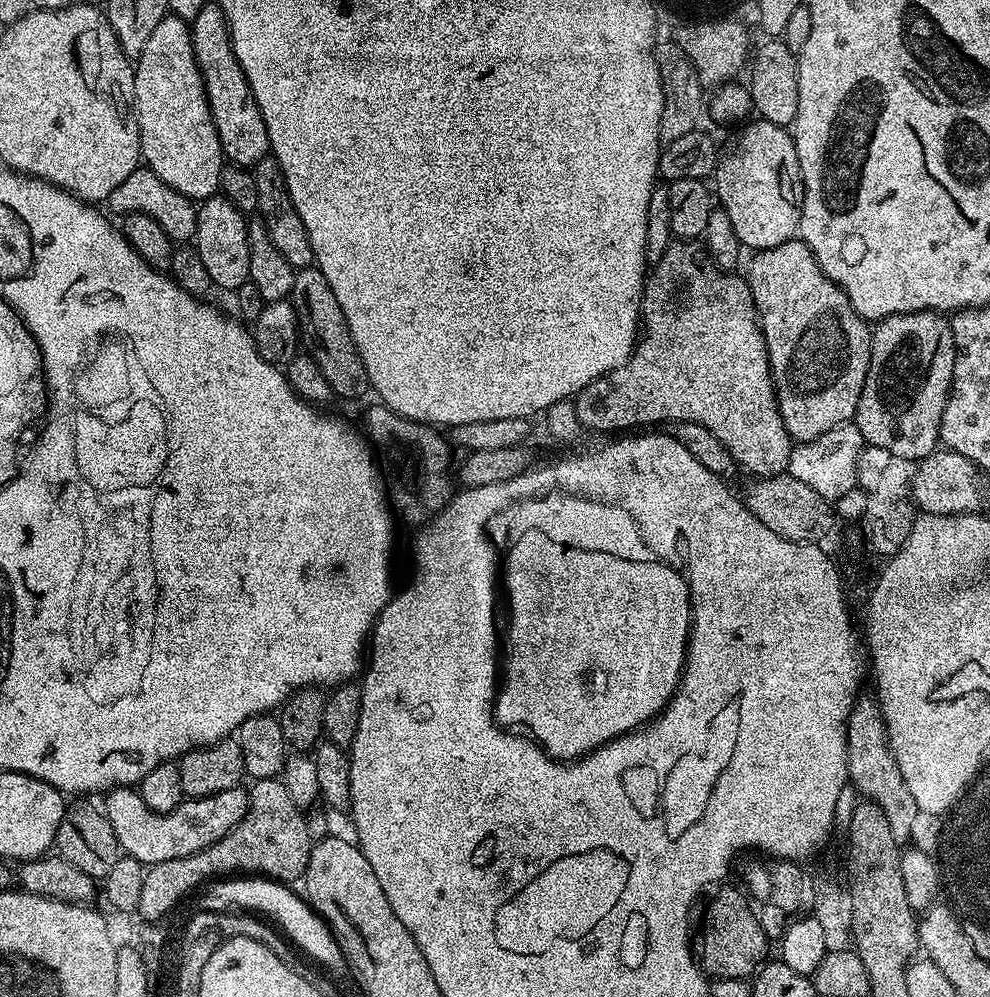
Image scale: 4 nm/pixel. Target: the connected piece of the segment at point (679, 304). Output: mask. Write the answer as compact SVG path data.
M673 242L668 245L666 254L662 256L651 271L647 273L644 286L644 298L640 301L640 314L642 317L642 335L634 345L634 351L628 357L628 361L622 366L618 366L612 372L600 376L594 382L590 382L575 397L574 405L576 415L586 425L593 428L600 434L616 434L621 430L636 430L639 424L644 426L664 426L667 420L679 423L697 423L706 429L713 431L716 438L728 448L730 454L735 458L737 465L748 472L753 472L756 478L765 478L785 475L788 471L788 463L791 461L791 452L794 441L788 435L786 426L782 422L780 407L776 401L776 386L772 383L772 374L768 367L768 347L764 341L764 331L760 329L760 318L756 314L756 303L752 297L752 291L747 279L740 274L729 274L719 268L712 261L712 257L699 243L696 242Z

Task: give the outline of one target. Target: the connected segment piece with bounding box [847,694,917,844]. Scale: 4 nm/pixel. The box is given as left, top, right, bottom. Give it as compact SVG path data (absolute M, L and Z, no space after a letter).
M859 695L856 699L851 713L847 720L847 768L849 781L852 786L856 786L862 796L869 801L879 805L881 810L886 814L888 823L899 843L904 844L912 828L914 828L917 818L915 811L917 802L906 785L906 780L902 774L901 767L898 766L896 755L893 753L889 740L888 723L884 718L879 699L875 696Z

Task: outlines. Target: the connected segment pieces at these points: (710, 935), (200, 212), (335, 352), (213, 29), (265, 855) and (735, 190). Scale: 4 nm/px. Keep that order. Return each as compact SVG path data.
M739 887L719 888L715 889L717 892L713 894L712 901L704 912L704 941L698 944L698 956L702 961L703 971L712 978L751 977L765 963L768 936L756 917L757 909Z
M222 194L211 196L196 209L196 235L194 247L202 258L202 266L210 273L217 289L235 290L249 283L250 242L248 241L248 220Z
M315 266L299 269L294 278L290 303L296 312L303 347L321 368L335 395L340 400L341 398L356 400L359 396L369 395L370 385L366 366L350 334L346 314L342 314L342 306L338 306L338 298L334 298L334 290L330 290L330 282L326 282L326 274L322 274Z
M205 2L202 10L198 10L196 17L190 21L190 27L194 58L198 62L200 73L204 79L206 98L210 106L212 121L218 130L218 142L224 151L224 159L241 168L251 169L263 156L269 155L268 131L266 130L266 122L262 118L262 110L258 110L258 102L250 90L250 82L232 49L232 33L228 31L224 11L215 2Z
M283 779L257 780L251 786L253 788L248 792L248 809L242 822L238 822L234 830L218 838L218 842L186 858L170 858L170 862L164 865L151 865L151 876L153 878L170 876L173 881L178 879L179 884L173 884L173 891L185 888L190 878L198 880L205 879L206 876L224 878L239 872L263 874L281 882L299 881L310 862L314 843L310 831L307 830L306 816L301 805L296 804L291 797Z
M759 118L745 123L732 149L723 153L716 164L714 196L719 207L724 209L730 218L730 226L734 226L734 234L738 234L741 244L755 250L782 246L782 242L793 239L800 227L800 205L804 203L804 182L800 179L800 163L796 153L796 143L787 127L771 124L769 120Z

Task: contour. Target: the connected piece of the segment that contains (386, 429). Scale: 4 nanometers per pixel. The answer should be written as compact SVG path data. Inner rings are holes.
M374 402L364 416L363 431L373 445L398 448L404 459L410 460L414 480L406 487L400 486L390 494L390 508L395 517L406 524L422 526L429 522L448 504L454 488L451 488L451 447L445 435L438 434L435 427L406 419L390 410L385 404ZM450 449L450 450L449 450ZM449 476L449 478L448 478Z

